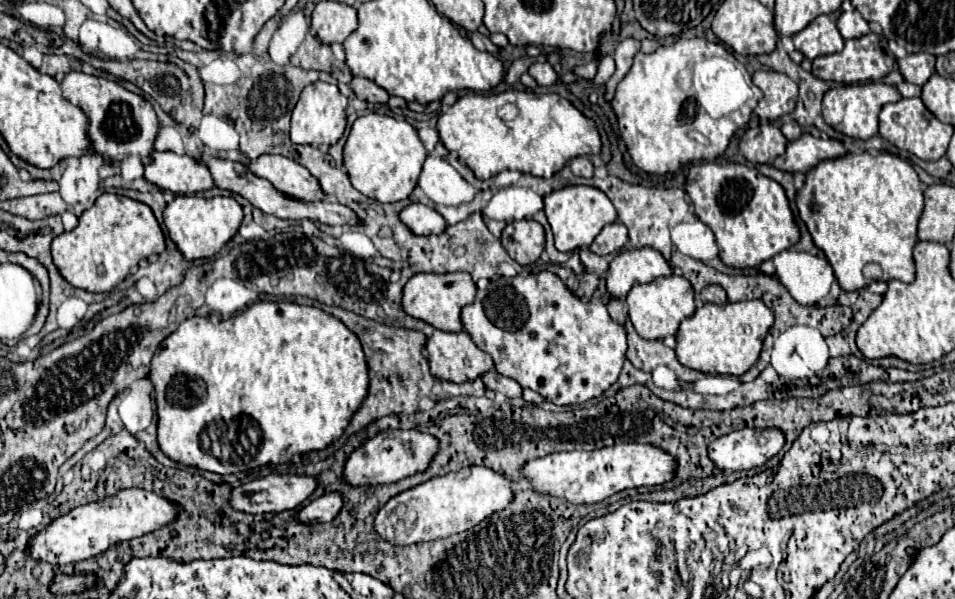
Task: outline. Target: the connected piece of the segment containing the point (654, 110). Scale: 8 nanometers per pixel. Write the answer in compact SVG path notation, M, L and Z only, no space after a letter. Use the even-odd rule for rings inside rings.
M706 38L678 40L672 46L660 46L654 54L638 52L630 72L622 78L612 98L612 108L618 116L622 128L622 138L628 146L628 152L638 168L650 174L676 172L680 166L692 160L714 162L724 154L732 134L746 126L752 114L752 106L744 104L738 110L722 116L710 118L702 108L694 116L684 114L684 102L690 100L690 90L678 86L678 74L696 62L702 62L712 56L722 56L732 62L738 62L722 44L712 44Z

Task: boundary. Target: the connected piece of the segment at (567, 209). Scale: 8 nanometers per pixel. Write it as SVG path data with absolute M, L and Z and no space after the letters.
M568 186L544 196L544 212L554 232L554 244L560 252L574 252L582 246L590 246L600 230L616 222L616 208L608 196L592 186Z

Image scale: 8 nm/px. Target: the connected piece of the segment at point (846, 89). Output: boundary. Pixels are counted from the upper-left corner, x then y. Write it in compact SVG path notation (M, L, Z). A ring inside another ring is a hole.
M866 82L866 84L848 84L848 86L836 86L830 88L824 94L822 102L822 112L824 120L838 132L850 136L850 138L860 138L868 140L878 134L878 114L880 108L888 102L898 102L902 96L896 86L890 84L880 84L880 82Z

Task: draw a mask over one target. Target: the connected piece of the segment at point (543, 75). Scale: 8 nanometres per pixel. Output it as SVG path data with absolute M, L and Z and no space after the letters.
M534 62L530 68L528 68L528 74L540 84L540 86L550 86L556 82L556 72L554 68L548 64L548 62Z

